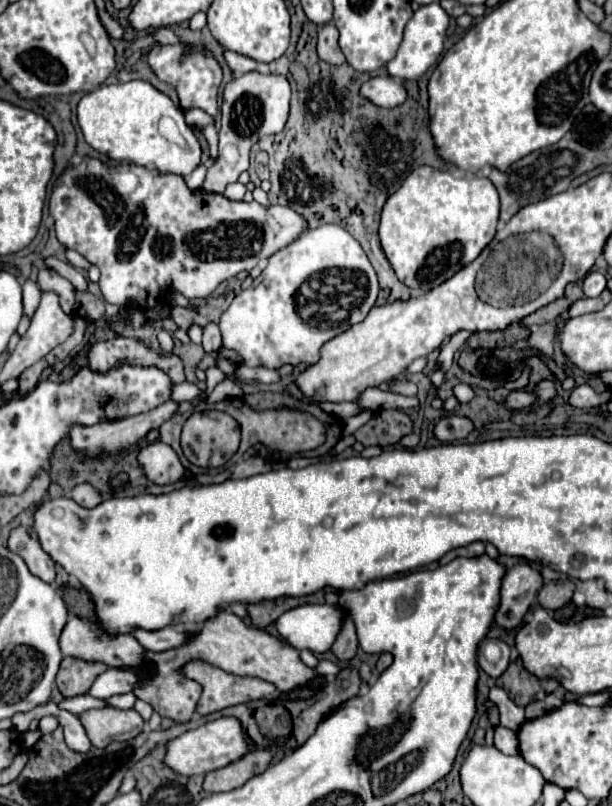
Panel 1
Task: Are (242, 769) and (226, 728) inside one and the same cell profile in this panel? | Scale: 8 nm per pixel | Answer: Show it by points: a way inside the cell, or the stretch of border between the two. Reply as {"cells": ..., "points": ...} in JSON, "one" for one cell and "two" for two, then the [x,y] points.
{"cells":"two","points":[[204,775],[237,762],[249,750]]}

